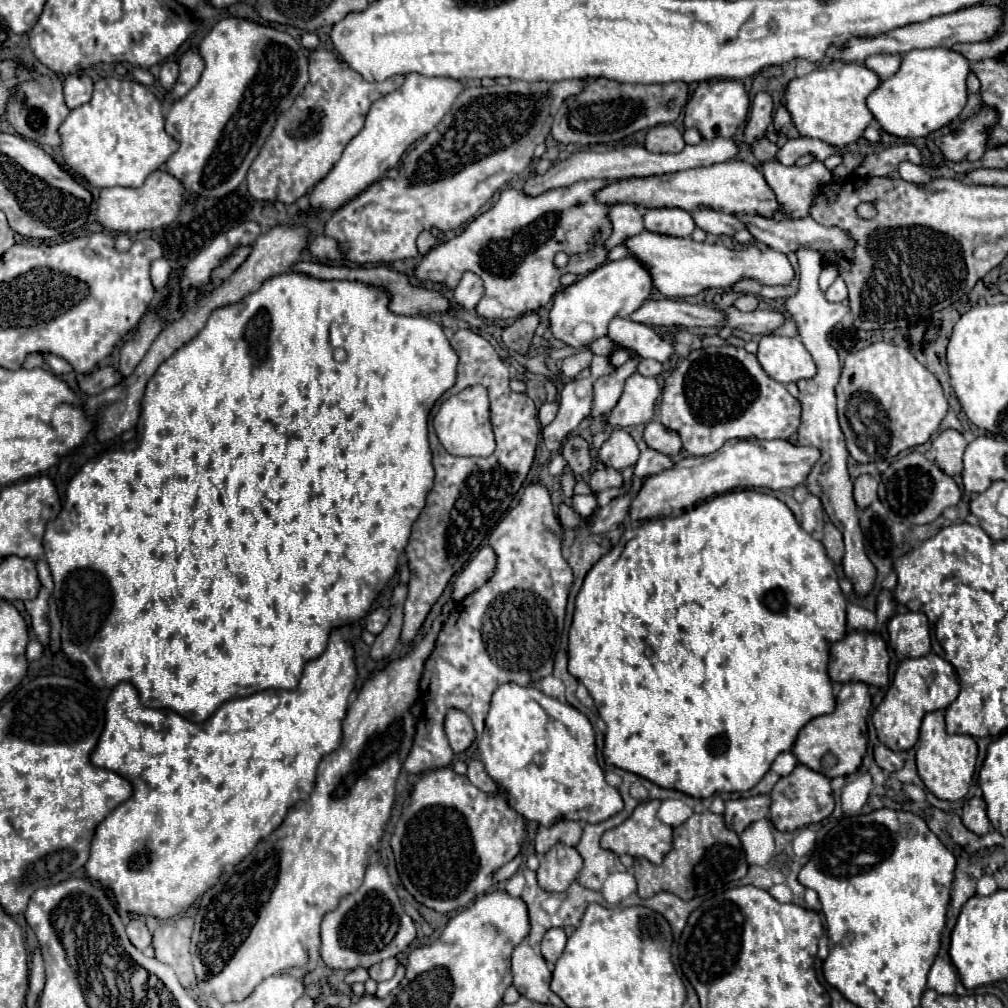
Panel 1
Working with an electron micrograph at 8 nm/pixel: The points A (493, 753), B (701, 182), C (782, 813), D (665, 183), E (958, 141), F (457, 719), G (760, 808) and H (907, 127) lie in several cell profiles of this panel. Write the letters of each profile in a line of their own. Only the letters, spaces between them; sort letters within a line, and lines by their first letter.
A
B D
C
E
F
G
H

